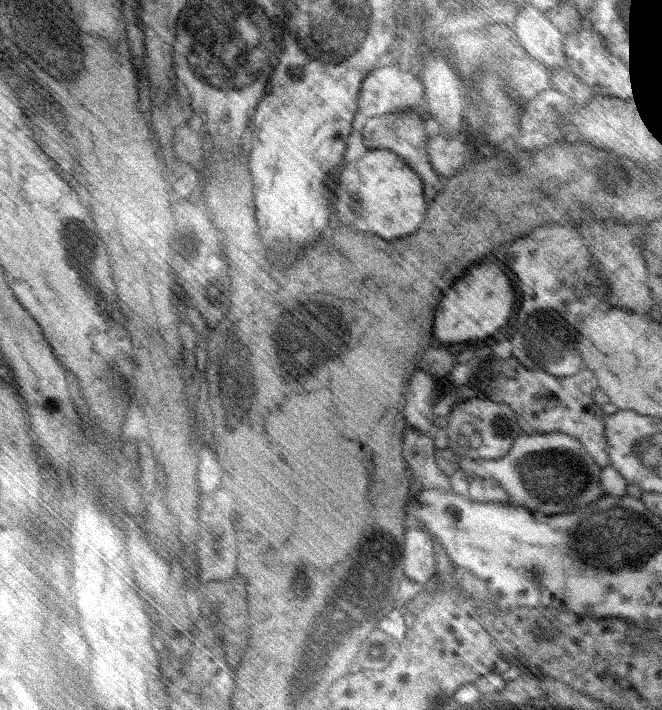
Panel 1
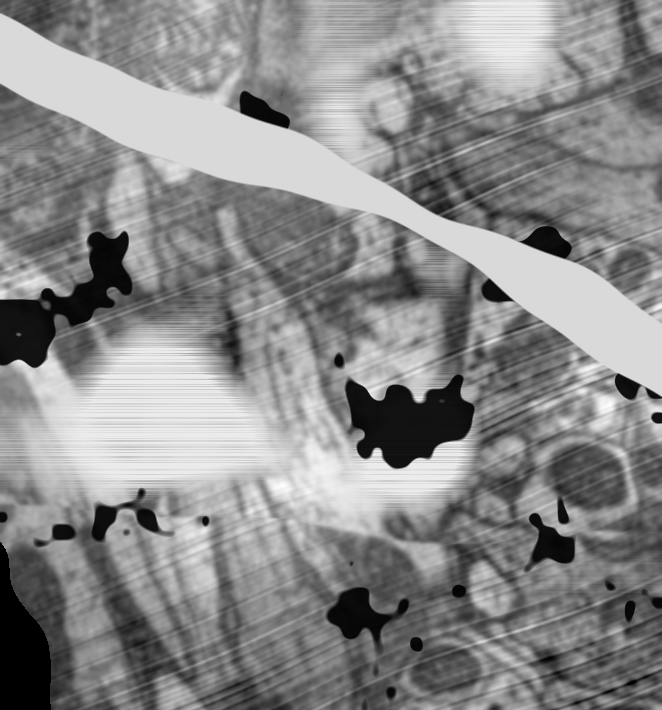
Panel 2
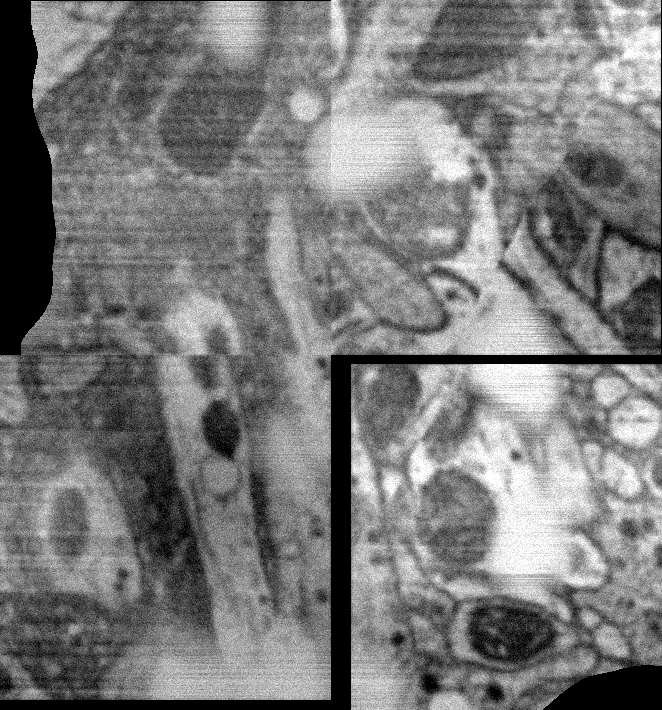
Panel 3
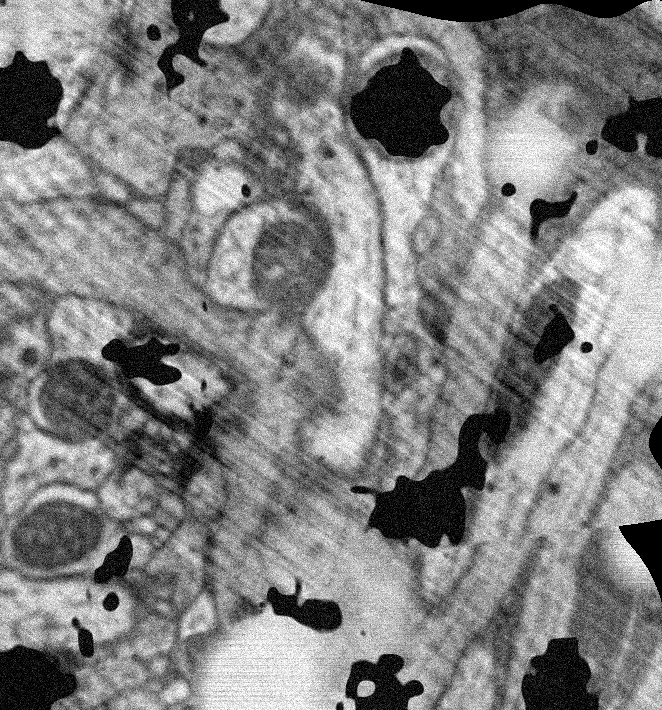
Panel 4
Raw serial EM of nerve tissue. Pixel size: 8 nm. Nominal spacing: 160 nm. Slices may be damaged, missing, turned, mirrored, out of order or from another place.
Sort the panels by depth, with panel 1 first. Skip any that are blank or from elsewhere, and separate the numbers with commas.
1, 4, 2, 3

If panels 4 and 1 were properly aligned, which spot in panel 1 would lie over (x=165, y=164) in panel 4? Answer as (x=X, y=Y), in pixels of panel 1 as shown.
(x=469, y=106)

